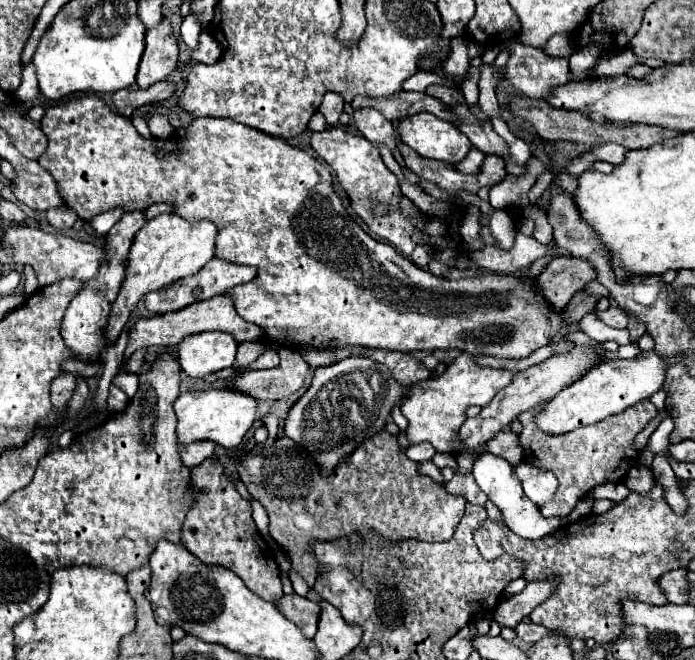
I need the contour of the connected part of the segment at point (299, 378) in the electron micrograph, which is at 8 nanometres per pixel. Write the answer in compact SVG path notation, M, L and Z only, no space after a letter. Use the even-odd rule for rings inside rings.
M282 346L278 354L280 354L278 368L242 372L236 378L232 378L226 386L258 400L280 400L294 394L304 384L310 366L300 358L296 350Z

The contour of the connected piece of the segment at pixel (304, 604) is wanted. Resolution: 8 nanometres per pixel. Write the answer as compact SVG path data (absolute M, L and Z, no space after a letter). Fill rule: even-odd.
M290 594L290 596L282 596L276 602L276 608L288 618L292 620L306 638L314 638L316 628L318 628L318 616L320 616L320 606L316 602L310 602L308 598L302 598L298 594Z

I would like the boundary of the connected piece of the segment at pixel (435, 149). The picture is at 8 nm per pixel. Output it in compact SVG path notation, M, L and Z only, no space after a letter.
M428 112L402 118L396 132L398 138L422 158L442 160L448 164L464 160L472 148L468 138L452 122L440 120Z

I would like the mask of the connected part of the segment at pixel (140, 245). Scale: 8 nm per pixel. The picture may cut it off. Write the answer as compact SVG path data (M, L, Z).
M160 214L154 220L146 222L142 226L132 242L132 248L128 252L128 268L124 284L118 292L116 302L112 304L112 312L108 318L106 336L110 342L114 342L124 324L128 322L128 316L132 314L134 306L140 302L140 298L152 290L162 290L186 276L196 274L208 260L214 258L214 244L216 244L216 226L208 220L202 222L188 222L180 218L178 214Z

